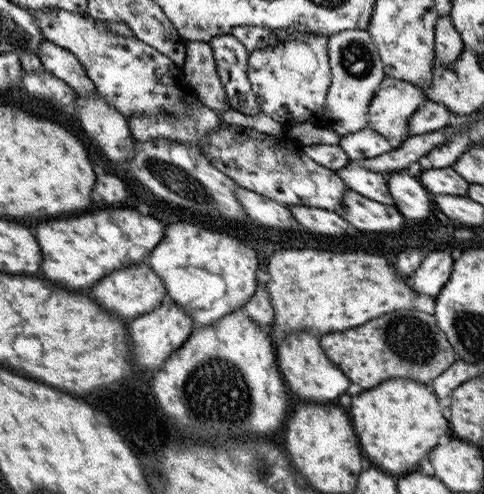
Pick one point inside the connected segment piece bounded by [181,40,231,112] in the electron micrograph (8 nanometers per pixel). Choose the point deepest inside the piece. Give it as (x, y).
(199, 70)

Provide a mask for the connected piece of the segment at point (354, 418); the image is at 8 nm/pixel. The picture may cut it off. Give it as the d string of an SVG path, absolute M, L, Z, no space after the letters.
M391 378L355 394L353 404L349 406L351 424L363 454L369 460L373 458L375 466L394 477L395 474L417 470L417 462L449 430L447 420L441 416L439 402L427 386L406 378Z

